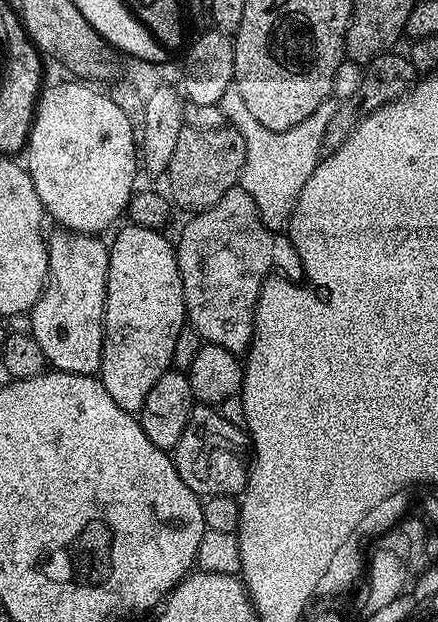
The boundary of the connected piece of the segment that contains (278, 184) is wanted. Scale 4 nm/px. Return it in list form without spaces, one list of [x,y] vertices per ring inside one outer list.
[[[234,84],[222,92],[218,105],[222,108],[225,123],[231,124],[246,144],[246,160],[240,173],[239,189],[250,192],[266,228],[283,231],[292,218],[298,196],[302,196],[302,187],[306,180],[310,180],[310,172],[314,172],[321,160],[322,136],[326,136],[326,124],[330,124],[330,116],[334,116],[337,103],[329,100],[318,104],[318,108],[314,108],[302,124],[294,124],[294,128],[286,128],[282,132],[262,128],[262,124],[250,116],[250,108],[246,108],[246,100],[242,100],[242,92],[238,92]]]

